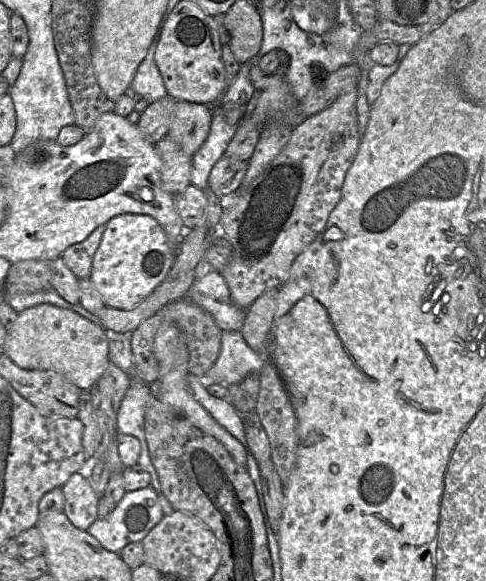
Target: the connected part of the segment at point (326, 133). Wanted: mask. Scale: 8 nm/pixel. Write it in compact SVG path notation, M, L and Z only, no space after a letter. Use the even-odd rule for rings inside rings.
M354 87L342 93L328 108L309 117L305 117L303 121L293 129L288 142L280 153L263 169L251 184L243 184L242 181L238 189L221 197L222 215L219 222L219 230L230 241L232 245L232 255L220 273L226 280L232 300L239 307L247 310L262 293L268 289L280 287L288 279L294 260L311 244L314 238L324 228L330 213L339 202L345 175L355 159L361 141L361 136L358 131L356 101L357 87Z

